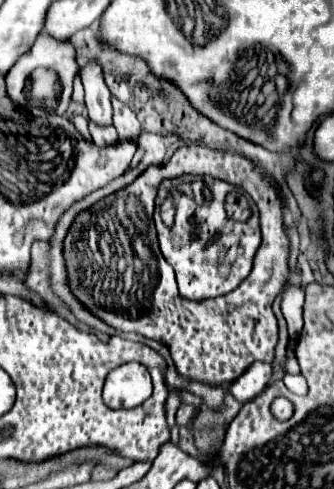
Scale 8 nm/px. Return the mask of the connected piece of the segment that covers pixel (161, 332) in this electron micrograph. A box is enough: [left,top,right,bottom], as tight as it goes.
[64,145,290,387]

